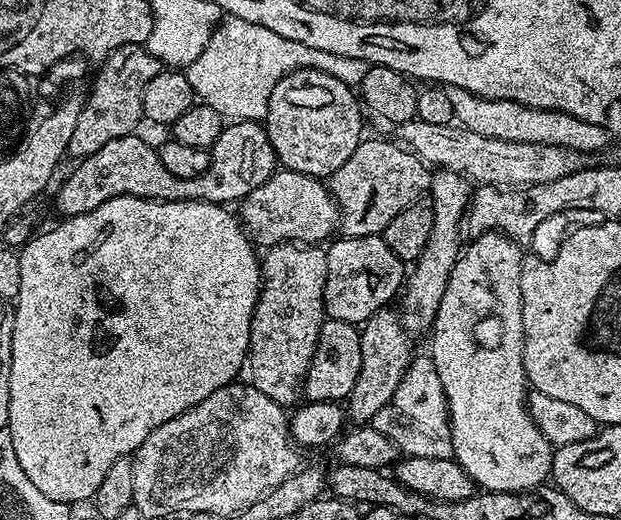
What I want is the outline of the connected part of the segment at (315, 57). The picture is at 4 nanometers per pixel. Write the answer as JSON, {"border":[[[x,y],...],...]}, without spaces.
{"border":[[[230,16],[224,17],[220,21],[219,26],[213,32],[213,36],[209,36],[209,44],[205,44],[205,52],[201,52],[201,56],[197,56],[197,60],[193,60],[191,66],[186,67],[185,73],[189,84],[195,90],[195,97],[200,103],[209,108],[213,108],[225,120],[238,120],[240,122],[259,122],[266,119],[267,105],[269,104],[269,96],[273,92],[273,88],[277,88],[277,84],[286,74],[292,74],[294,70],[320,70],[321,72],[329,72],[329,76],[333,76],[336,80],[341,80],[341,84],[355,88],[358,87],[359,81],[365,76],[368,63],[362,62],[360,58],[353,56],[341,56],[337,52],[321,52],[321,48],[309,48],[309,44],[297,44],[297,40],[285,40],[285,36],[277,36],[277,32],[269,32],[269,28],[261,28],[261,24],[249,24],[249,20],[241,20]]]}

